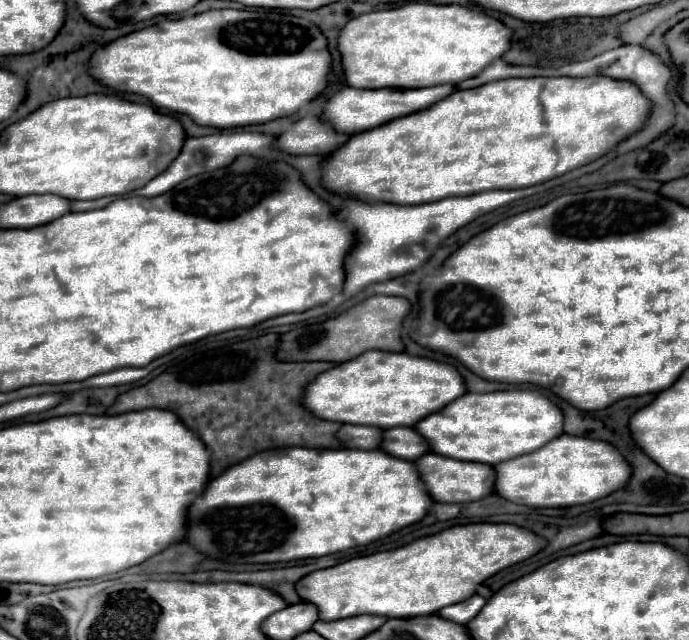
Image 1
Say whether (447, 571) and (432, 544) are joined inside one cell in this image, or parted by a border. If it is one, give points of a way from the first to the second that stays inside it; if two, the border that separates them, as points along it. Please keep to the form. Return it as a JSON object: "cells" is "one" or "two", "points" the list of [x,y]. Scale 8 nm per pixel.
{"cells":"one","points":[[433,567]]}

